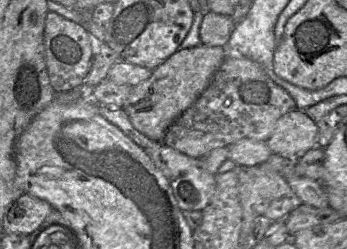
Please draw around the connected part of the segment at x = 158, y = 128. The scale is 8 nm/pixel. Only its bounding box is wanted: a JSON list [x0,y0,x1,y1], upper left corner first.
[123,46,227,142]

